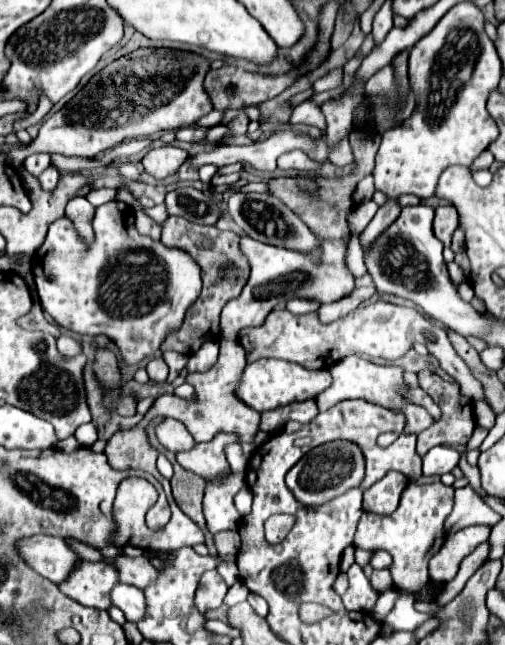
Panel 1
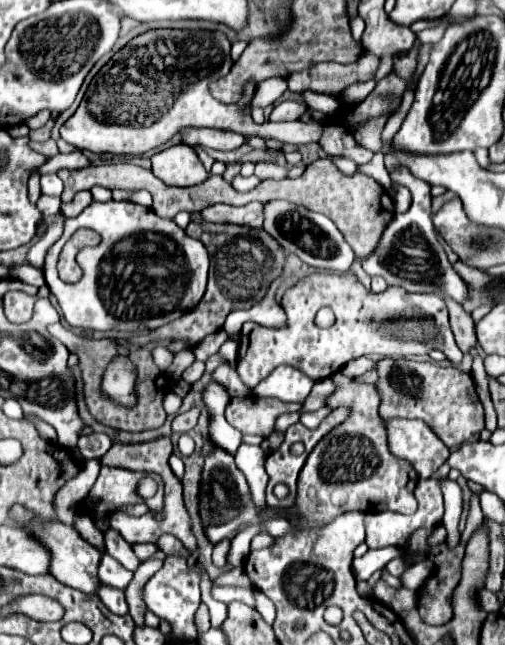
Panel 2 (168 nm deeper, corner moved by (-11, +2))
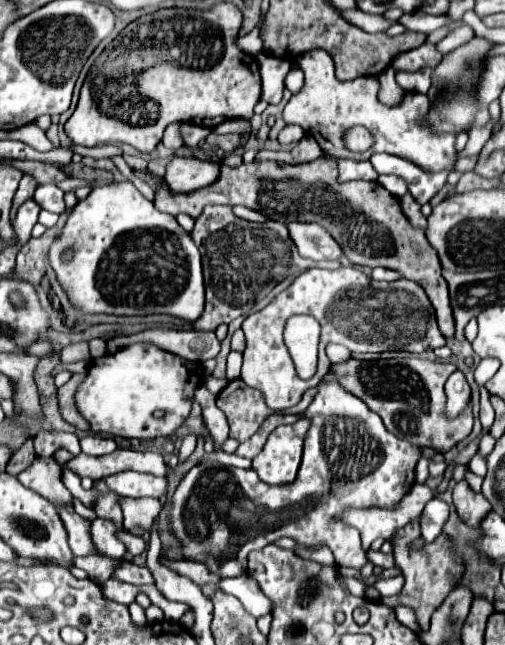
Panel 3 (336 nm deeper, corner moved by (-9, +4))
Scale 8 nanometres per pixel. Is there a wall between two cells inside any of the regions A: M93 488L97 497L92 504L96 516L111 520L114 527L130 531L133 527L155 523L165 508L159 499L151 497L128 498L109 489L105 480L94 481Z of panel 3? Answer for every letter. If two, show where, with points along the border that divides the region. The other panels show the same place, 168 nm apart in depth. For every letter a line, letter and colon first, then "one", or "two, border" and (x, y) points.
A: two, border (123, 496), (119, 502), (124, 528)

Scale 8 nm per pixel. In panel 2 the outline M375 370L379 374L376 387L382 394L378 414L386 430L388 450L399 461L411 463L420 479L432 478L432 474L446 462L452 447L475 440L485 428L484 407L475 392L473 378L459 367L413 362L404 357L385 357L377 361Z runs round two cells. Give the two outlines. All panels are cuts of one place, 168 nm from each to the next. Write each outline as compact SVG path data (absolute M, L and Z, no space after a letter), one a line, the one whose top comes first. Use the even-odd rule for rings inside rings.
M385 357L377 361L375 370L379 374L376 387L382 394L380 417L423 419L450 448L475 440L485 428L484 407L475 392L473 378L459 367Z
M380 417L380 423L386 430L388 450L392 457L411 463L420 479L432 478L432 474L446 462L451 448L443 444L443 441L423 419Z

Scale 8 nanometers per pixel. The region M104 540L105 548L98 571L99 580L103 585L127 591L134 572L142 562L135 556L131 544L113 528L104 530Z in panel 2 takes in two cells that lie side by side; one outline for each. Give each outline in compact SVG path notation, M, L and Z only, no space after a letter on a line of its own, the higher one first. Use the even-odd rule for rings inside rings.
M113 528L104 530L104 540L105 548L103 552L113 557L116 562L119 562L120 566L123 566L123 569L133 573L139 569L142 563L141 560L135 556L131 544L127 543L120 536L119 532L113 530Z
M103 552L98 576L103 585L107 585L121 591L127 591L131 580L134 578L134 573L127 569L123 569L123 566L120 566L119 562L116 562L113 557Z

